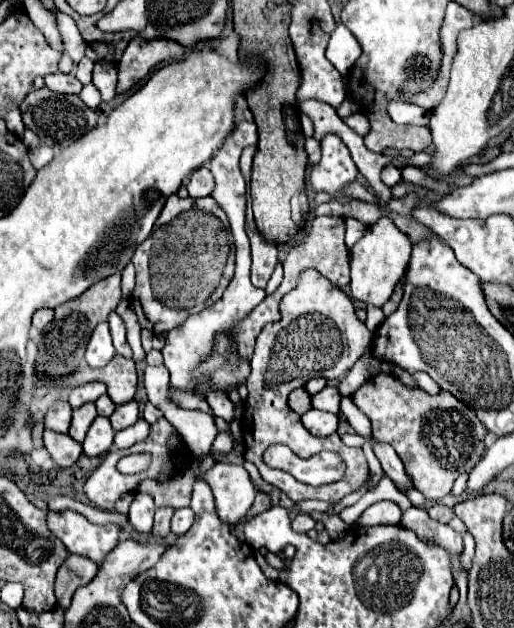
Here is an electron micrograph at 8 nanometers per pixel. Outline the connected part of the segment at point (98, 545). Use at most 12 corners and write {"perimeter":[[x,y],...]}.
{"perimeter":[[49,511],[49,531],[69,553],[97,565],[121,527],[93,525],[77,511]]}

